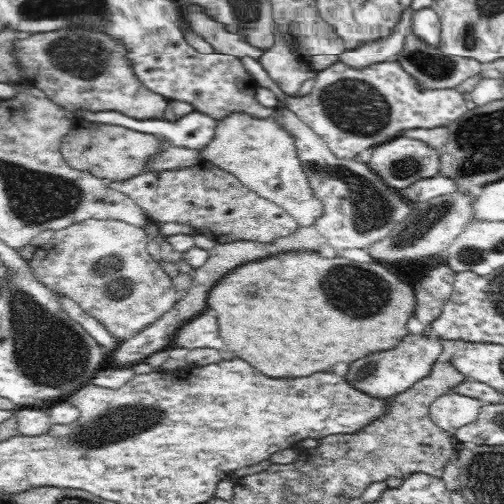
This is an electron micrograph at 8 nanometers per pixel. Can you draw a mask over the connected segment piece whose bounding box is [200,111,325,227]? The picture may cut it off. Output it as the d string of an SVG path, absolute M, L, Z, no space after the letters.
M232 111L217 121L214 140L200 150L200 158L234 174L246 188L280 206L299 227L309 227L320 220L325 209L308 182L296 150L295 138L274 118Z

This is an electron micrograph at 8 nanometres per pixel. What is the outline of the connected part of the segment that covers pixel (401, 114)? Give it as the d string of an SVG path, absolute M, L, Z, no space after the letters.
M248 56L241 58L248 74L258 83L259 87L269 88L276 98L286 104L286 109L291 110L298 118L308 125L338 158L352 159L362 150L383 145L400 136L406 130L416 128L435 128L447 126L453 120L460 118L466 111L466 99L454 87L447 89L420 89L419 83L412 74L404 70L400 62L393 59L367 66L363 69L354 69L340 61L336 61L324 70L316 72L315 82L309 94L300 97L284 94L264 67L256 59Z

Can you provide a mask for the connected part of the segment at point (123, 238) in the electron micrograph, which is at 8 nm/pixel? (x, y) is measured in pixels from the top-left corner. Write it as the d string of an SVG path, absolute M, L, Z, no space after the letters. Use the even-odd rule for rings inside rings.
M88 219L56 231L48 243L36 250L30 262L35 277L44 286L56 295L64 295L78 303L86 313L100 321L112 337L126 340L162 318L182 297L176 291L172 277L168 276L168 266L164 266L164 262L160 262L160 258L148 250L148 240L150 236L142 227L123 221Z

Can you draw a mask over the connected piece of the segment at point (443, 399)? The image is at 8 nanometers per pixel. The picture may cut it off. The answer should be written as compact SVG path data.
M452 392L444 393L430 405L429 418L443 431L453 432L461 426L474 422L484 404L483 401L468 396Z

